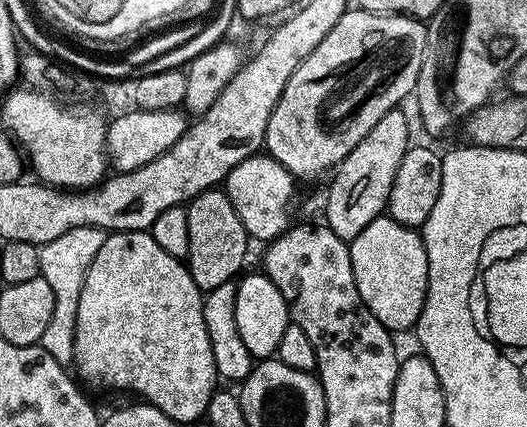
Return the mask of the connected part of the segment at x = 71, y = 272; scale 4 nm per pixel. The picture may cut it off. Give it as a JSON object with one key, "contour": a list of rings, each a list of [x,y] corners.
{"contour":[[[86,224],[77,230],[68,230],[61,238],[53,238],[53,242],[42,245],[39,250],[41,266],[39,274],[53,289],[53,315],[49,318],[49,326],[45,326],[45,334],[41,334],[39,347],[44,348],[57,362],[64,366],[75,363],[75,331],[77,330],[77,304],[81,302],[81,286],[85,282],[87,268],[93,266],[93,258],[101,246],[105,246],[108,233],[102,228],[94,228]]]}

